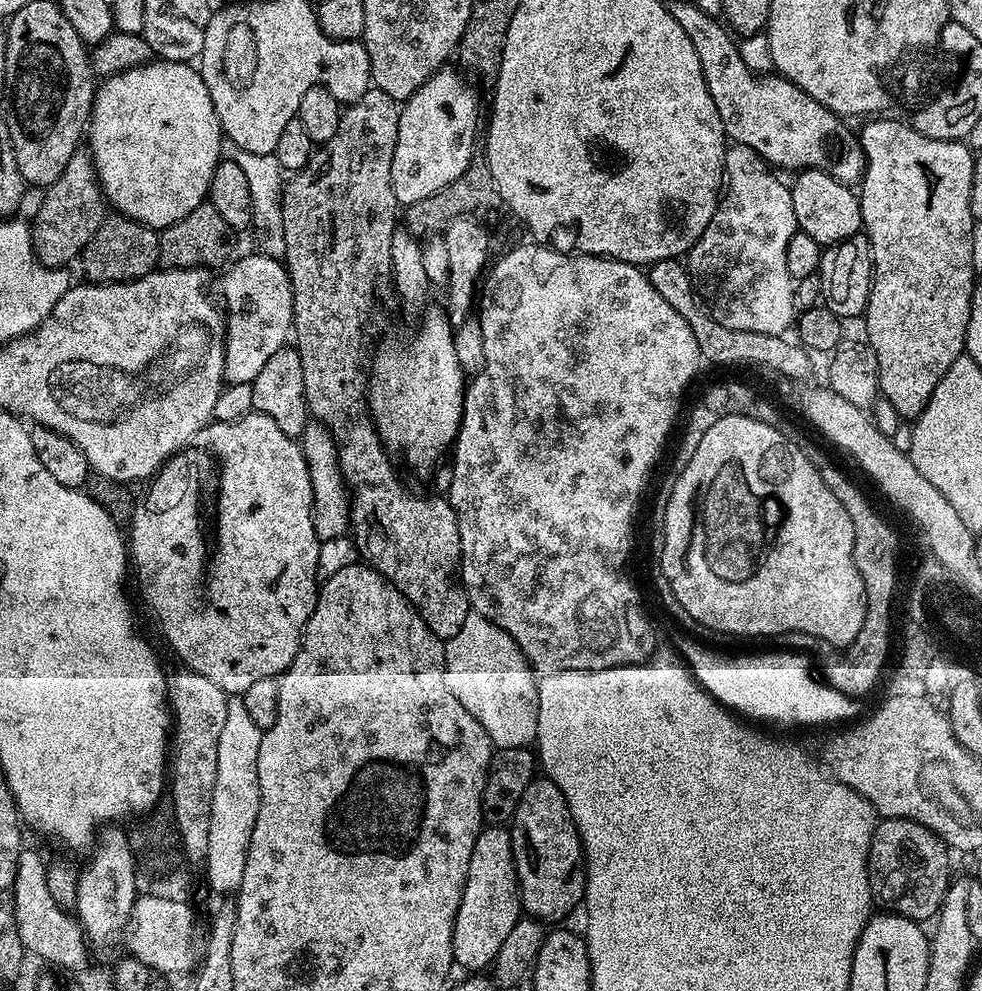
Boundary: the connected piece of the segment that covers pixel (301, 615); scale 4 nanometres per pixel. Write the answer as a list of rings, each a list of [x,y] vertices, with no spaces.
[[[254,410],[238,418],[238,422],[209,422],[193,438],[192,443],[161,466],[159,472],[151,477],[148,486],[144,501],[135,505],[130,533],[135,537],[136,559],[140,565],[141,580],[144,580],[144,592],[148,595],[147,607],[155,616],[158,628],[160,626],[164,631],[169,646],[184,663],[181,665],[189,672],[197,672],[208,678],[229,694],[243,694],[259,679],[279,677],[298,654],[304,627],[314,610],[318,595],[316,567],[321,540],[314,530],[314,494],[303,447],[293,437],[282,434],[280,427],[271,418],[266,418],[266,414]]]

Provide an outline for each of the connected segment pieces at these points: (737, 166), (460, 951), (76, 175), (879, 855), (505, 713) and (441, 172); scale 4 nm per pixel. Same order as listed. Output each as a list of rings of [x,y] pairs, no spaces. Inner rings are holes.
[[[732,146],[724,153],[724,170],[726,173],[726,187],[722,192],[720,207],[717,208],[714,218],[706,226],[706,230],[698,238],[698,242],[686,256],[686,267],[692,274],[693,281],[698,285],[703,299],[707,301],[712,309],[712,317],[722,326],[730,330],[750,330],[750,334],[774,334],[775,336],[784,336],[787,328],[793,327],[794,321],[798,316],[798,307],[796,308],[796,288],[789,268],[786,267],[786,248],[790,246],[790,238],[797,232],[796,219],[794,218],[794,202],[792,201],[792,190],[787,183],[783,184],[777,173],[773,171],[767,160],[758,155],[754,150],[743,146]]]
[[[484,826],[478,834],[478,842],[474,842],[474,854],[470,854],[470,870],[466,878],[466,886],[462,894],[462,902],[458,906],[458,914],[454,922],[454,938],[452,939],[452,959],[457,965],[468,970],[484,970],[484,967],[495,965],[498,950],[502,950],[502,942],[506,942],[510,930],[522,918],[520,902],[520,883],[516,877],[516,859],[512,849],[512,834],[504,826]]]
[[[78,150],[74,158],[66,162],[62,178],[49,184],[43,196],[44,201],[41,202],[36,217],[31,217],[30,220],[32,245],[40,263],[48,268],[62,268],[71,265],[71,260],[83,253],[84,247],[88,245],[90,238],[94,238],[106,218],[106,199],[91,151]]]
[[[889,816],[876,825],[868,851],[872,898],[885,913],[925,922],[939,913],[950,887],[949,847],[934,830],[913,820]]]
[[[475,614],[469,615],[468,620],[462,626],[462,630],[458,634],[454,634],[454,638],[450,638],[444,645],[444,661],[446,662],[446,676],[450,682],[450,690],[454,690],[454,698],[458,698],[458,702],[462,702],[462,706],[466,706],[466,710],[470,710],[470,714],[474,714],[474,718],[478,718],[478,722],[482,722],[482,730],[486,730],[486,734],[491,738],[493,745],[497,749],[502,748],[527,748],[533,743],[538,734],[538,712],[540,710],[540,690],[541,685],[536,684],[538,679],[537,673],[529,663],[524,651],[516,644],[513,638],[506,630],[502,630],[497,624],[491,622],[484,616]]]
[[[445,66],[440,71],[435,72],[433,76],[421,86],[418,91],[415,92],[412,97],[406,101],[403,101],[400,117],[398,118],[398,142],[396,143],[396,149],[394,150],[394,162],[392,163],[392,185],[394,186],[394,198],[397,205],[407,206],[409,204],[417,204],[422,202],[426,198],[430,198],[434,194],[438,194],[444,188],[451,188],[453,182],[458,178],[462,178],[462,174],[468,169],[474,162],[472,156],[476,152],[476,131],[482,128],[482,120],[480,124],[480,96],[459,76],[458,73],[452,69],[452,66]]]

